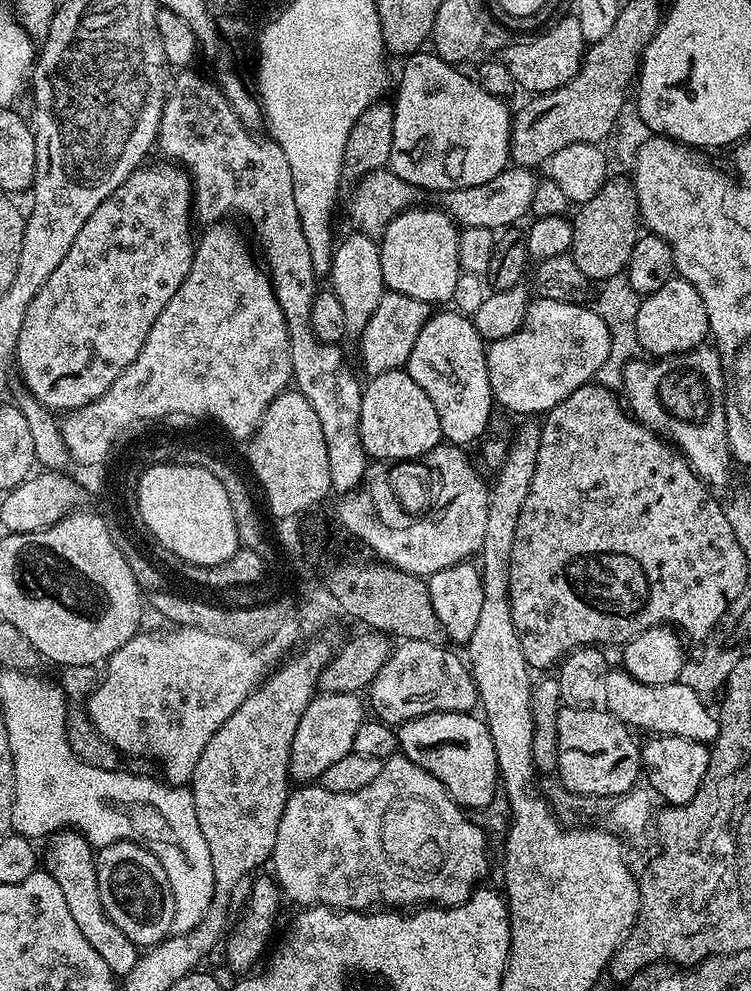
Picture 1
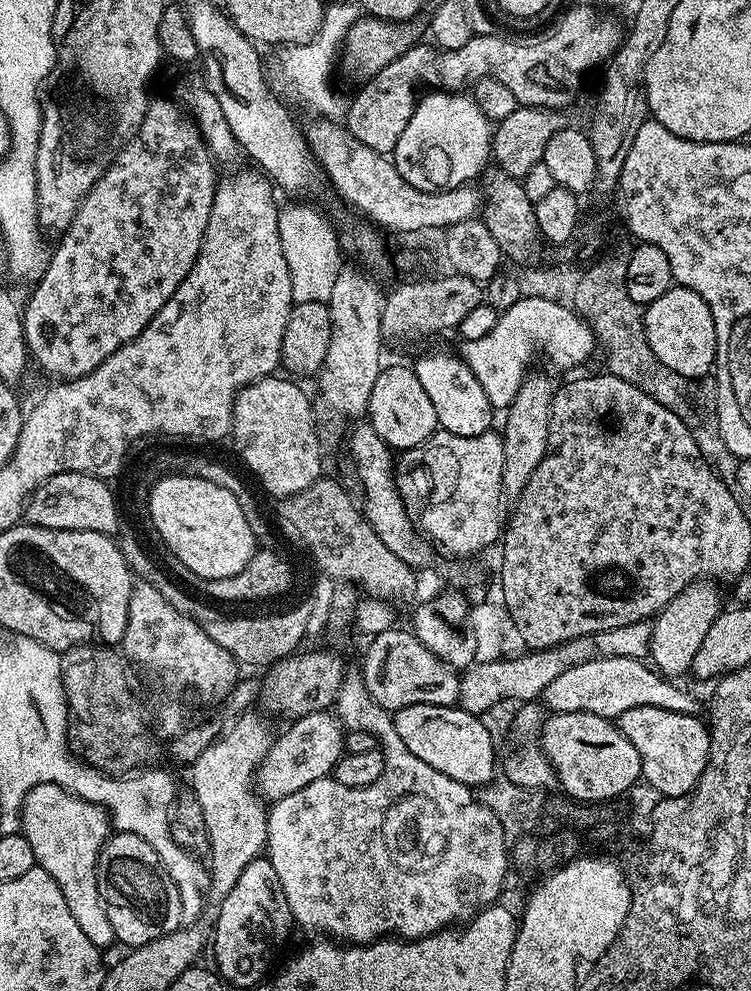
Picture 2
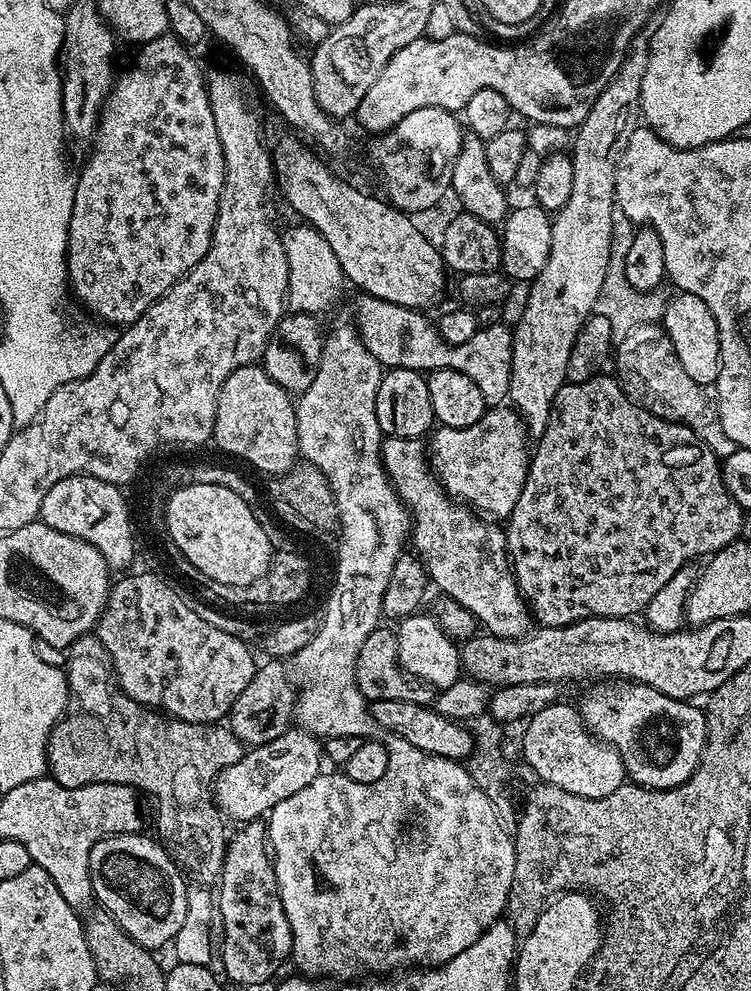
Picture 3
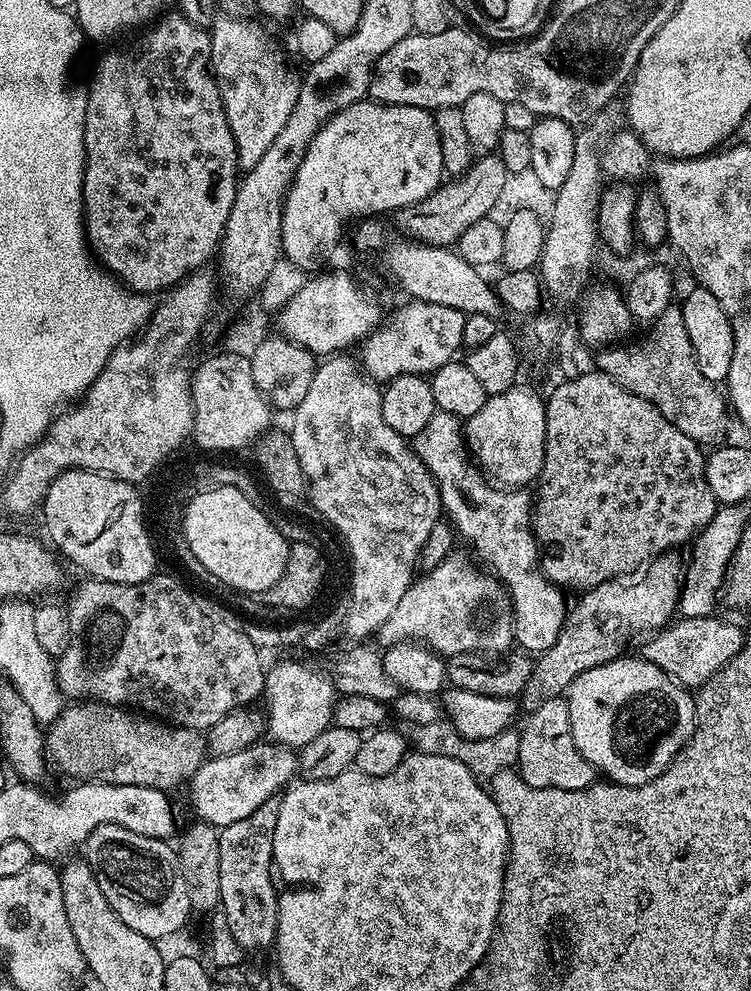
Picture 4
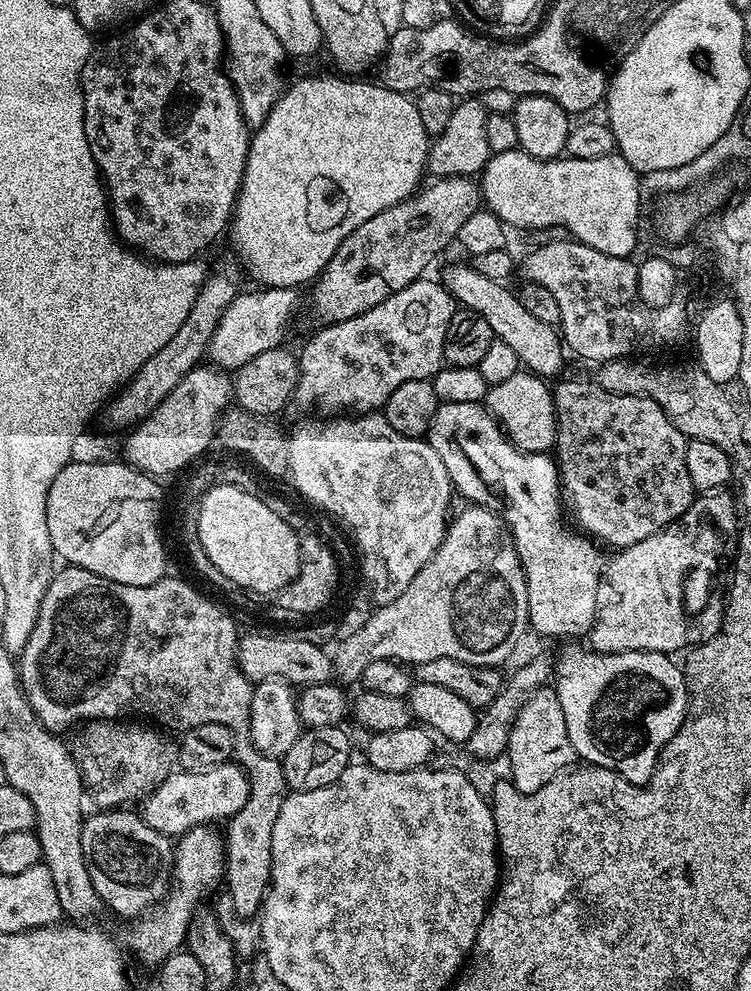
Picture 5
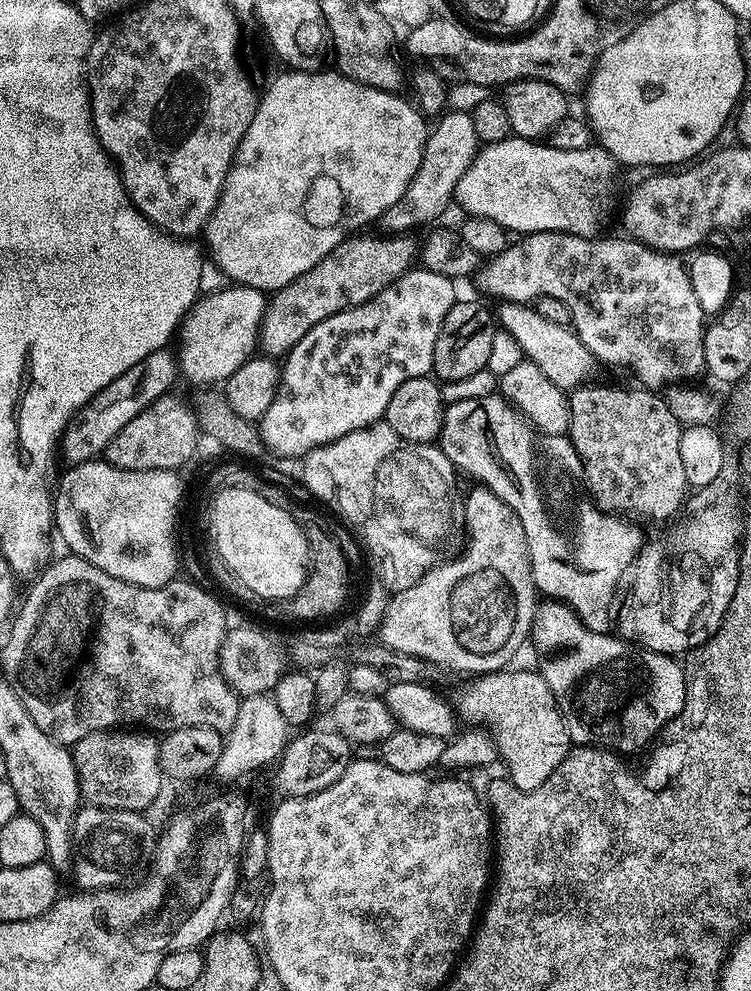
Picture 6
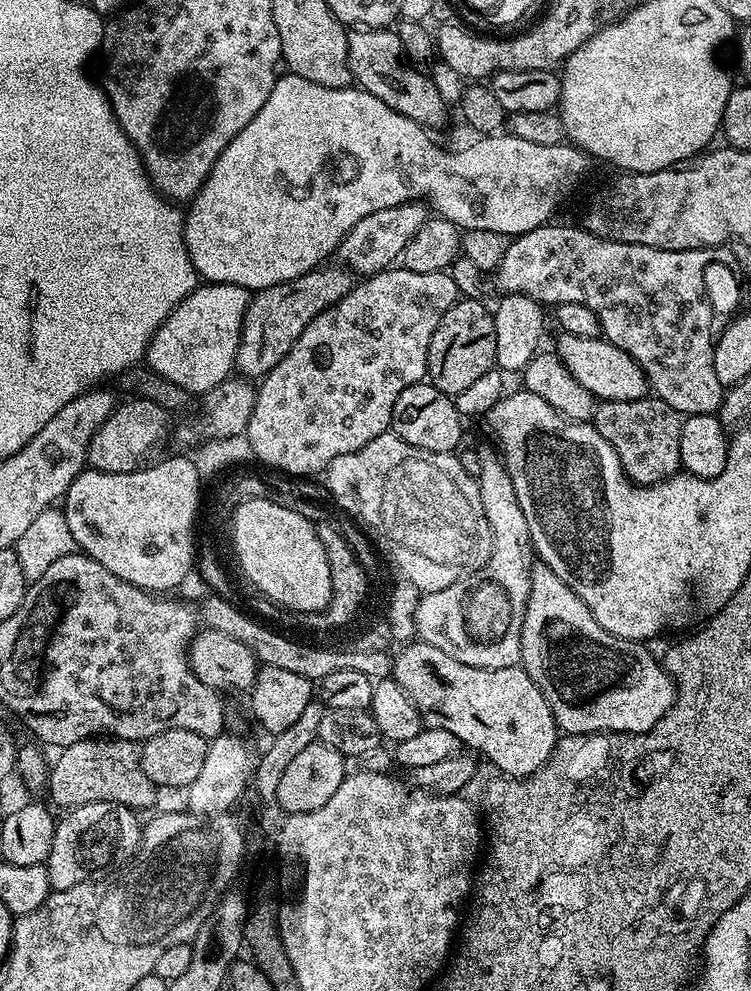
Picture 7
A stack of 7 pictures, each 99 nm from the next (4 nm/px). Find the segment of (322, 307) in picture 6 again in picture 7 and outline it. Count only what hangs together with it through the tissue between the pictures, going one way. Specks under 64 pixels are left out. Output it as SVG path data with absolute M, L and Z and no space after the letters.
M321 266L290 282L259 289L249 299L240 331L240 345L236 351L235 371L241 377L263 378L267 372L274 370L274 366L278 366L278 362L290 354L302 330L306 330L306 326L310 326L318 314L337 304L352 289L354 276L347 267L328 267Z

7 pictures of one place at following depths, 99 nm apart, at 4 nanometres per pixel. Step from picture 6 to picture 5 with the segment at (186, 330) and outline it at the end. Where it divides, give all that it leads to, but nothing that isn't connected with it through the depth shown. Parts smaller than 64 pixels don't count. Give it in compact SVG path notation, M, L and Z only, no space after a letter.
M265 287L260 291L264 292L241 291L234 302L226 306L210 338L206 353L207 359L215 367L225 370L241 368L246 362L250 362L250 358L258 358L258 354L281 347L285 343L284 335L288 332L288 323L296 312L297 289Z

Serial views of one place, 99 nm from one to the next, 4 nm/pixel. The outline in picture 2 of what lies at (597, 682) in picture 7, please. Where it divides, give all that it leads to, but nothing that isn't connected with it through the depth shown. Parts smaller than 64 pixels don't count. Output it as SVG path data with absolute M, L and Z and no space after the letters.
M634 706L618 718L622 735L630 738L638 750L640 775L650 786L660 791L661 797L681 796L689 792L706 770L712 738L705 721L697 715L678 714L656 706Z

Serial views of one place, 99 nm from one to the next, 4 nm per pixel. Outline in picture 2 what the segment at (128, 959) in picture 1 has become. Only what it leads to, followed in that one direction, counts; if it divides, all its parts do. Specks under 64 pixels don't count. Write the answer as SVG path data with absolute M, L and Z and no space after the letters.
M43 784L34 786L20 803L20 832L34 849L37 865L58 882L58 890L62 890L62 898L66 898L66 906L82 934L101 950L115 945L114 926L110 926L106 906L100 903L96 873L100 852L110 835L108 813L99 804L86 802L65 788Z

